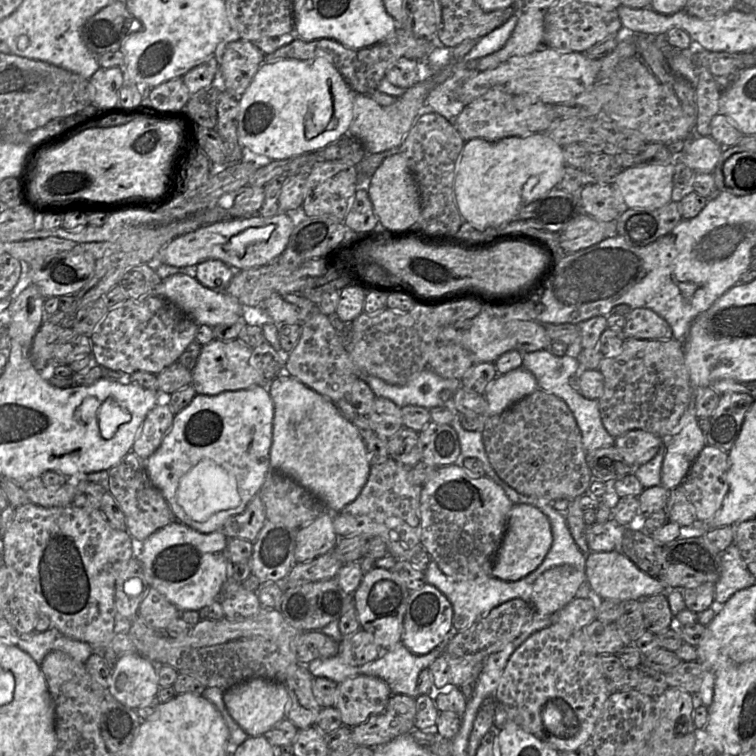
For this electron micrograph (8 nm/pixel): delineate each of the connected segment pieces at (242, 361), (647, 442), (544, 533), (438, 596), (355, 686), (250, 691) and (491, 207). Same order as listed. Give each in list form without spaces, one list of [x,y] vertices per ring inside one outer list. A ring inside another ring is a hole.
[[[214,339],[202,345],[197,363],[192,370],[191,384],[197,394],[218,395],[222,392],[243,390],[252,386],[267,386],[268,383],[250,347],[239,339],[229,341]]]
[[[631,430],[616,438],[614,446],[624,462],[635,469],[653,459],[665,440],[643,430]]]
[[[513,505],[491,576],[506,582],[515,582],[526,577],[543,562],[551,545],[552,531],[548,517],[532,505]]]
[[[426,583],[419,590],[410,591],[401,641],[410,652],[416,655],[428,654],[444,640],[452,627],[452,605],[439,589]]]
[[[358,675],[338,685],[334,707],[341,714],[343,725],[353,728],[382,713],[392,696],[384,680]]]
[[[254,678],[238,683],[223,693],[225,706],[237,724],[252,737],[264,736],[287,716],[289,695],[285,683]]]
[[[536,133],[525,137],[511,136],[492,142],[482,138],[465,141],[460,153],[454,180],[454,198],[464,221],[477,230],[505,225],[515,219],[519,211],[558,187],[565,168],[563,147],[547,133]]]

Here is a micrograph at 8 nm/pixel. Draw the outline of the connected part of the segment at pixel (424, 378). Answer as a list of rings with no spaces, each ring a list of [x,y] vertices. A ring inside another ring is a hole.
[[[430,368],[413,374],[402,386],[389,384],[378,377],[361,372],[359,378],[366,382],[376,397],[390,399],[399,408],[407,405],[420,406],[428,410],[437,406],[452,407],[452,398],[442,402],[439,393],[444,389],[455,393],[462,387],[461,380],[443,378]]]

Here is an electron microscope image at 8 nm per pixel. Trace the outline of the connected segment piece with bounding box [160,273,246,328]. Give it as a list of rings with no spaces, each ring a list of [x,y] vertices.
[[[178,273],[163,280],[160,296],[178,306],[185,314],[198,325],[208,325],[212,328],[221,324],[233,324],[239,318],[244,318],[244,307],[237,299],[226,292],[217,292],[208,289],[197,281],[195,277]]]

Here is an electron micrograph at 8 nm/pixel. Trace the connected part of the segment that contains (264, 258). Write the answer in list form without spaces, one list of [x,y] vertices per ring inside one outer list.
[[[279,212],[270,217],[253,215],[250,217],[225,219],[209,225],[202,226],[195,231],[189,232],[171,240],[158,253],[156,263],[162,263],[175,267],[195,266],[206,260],[220,260],[231,269],[244,270],[260,267],[274,262],[285,250],[289,237],[296,226],[297,214],[288,215]]]

